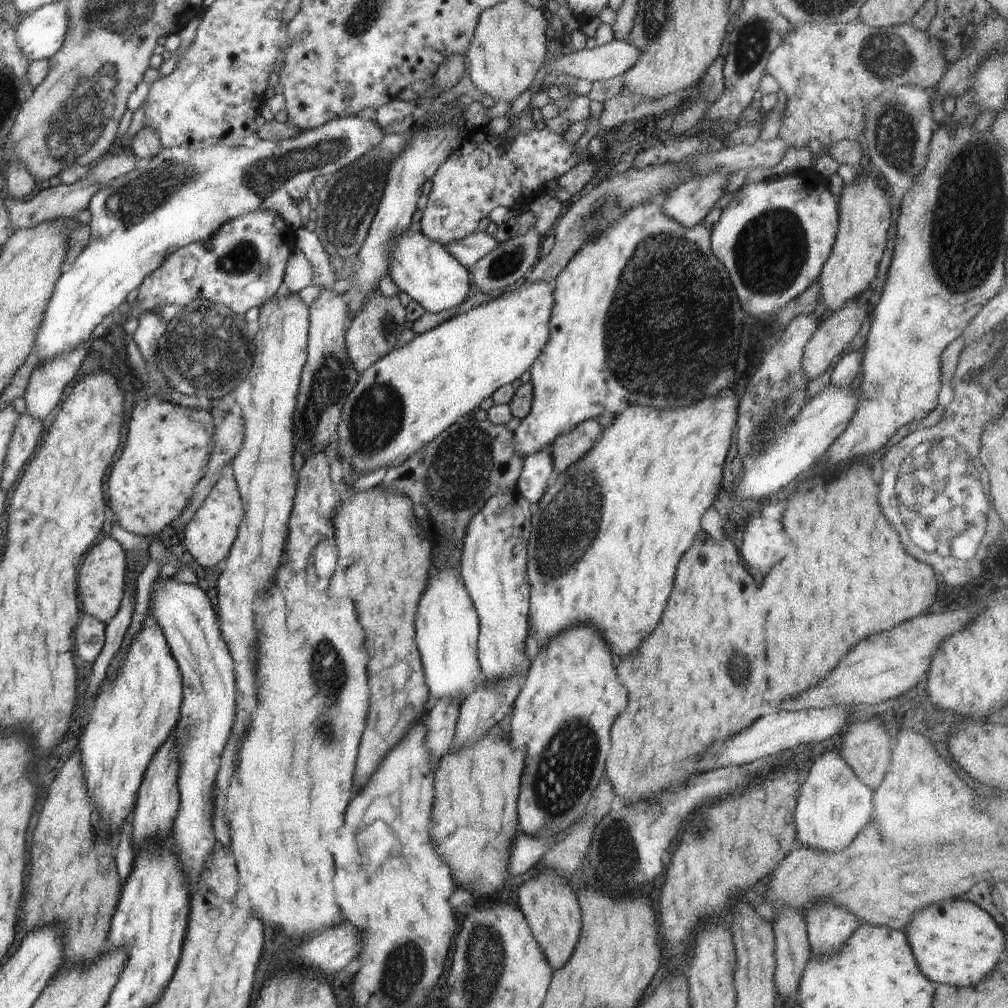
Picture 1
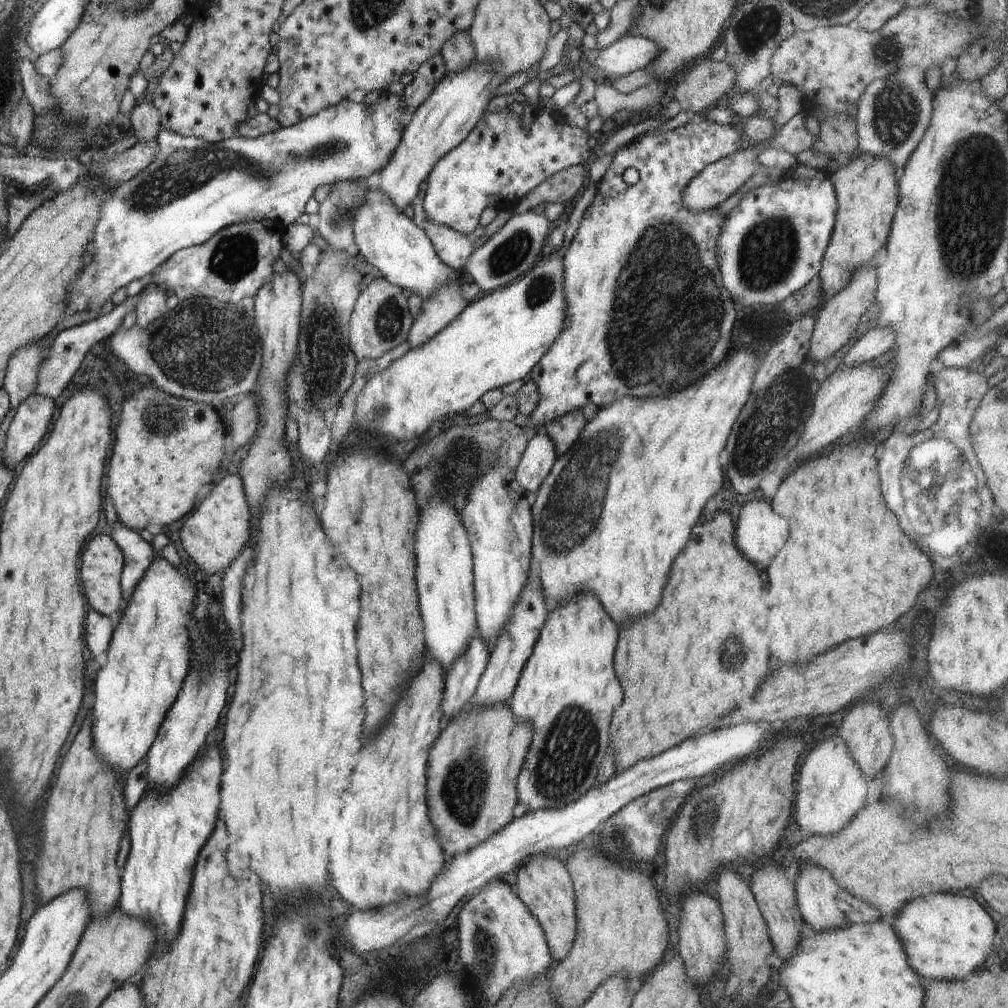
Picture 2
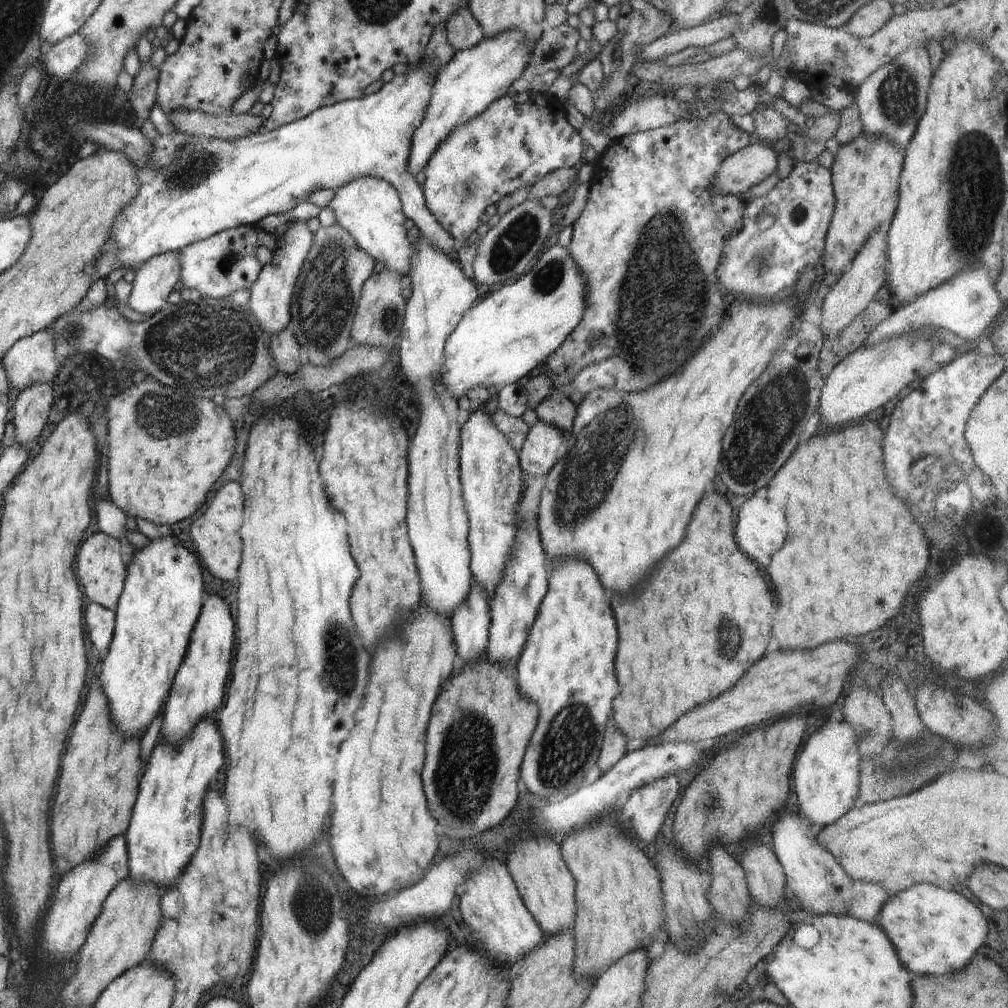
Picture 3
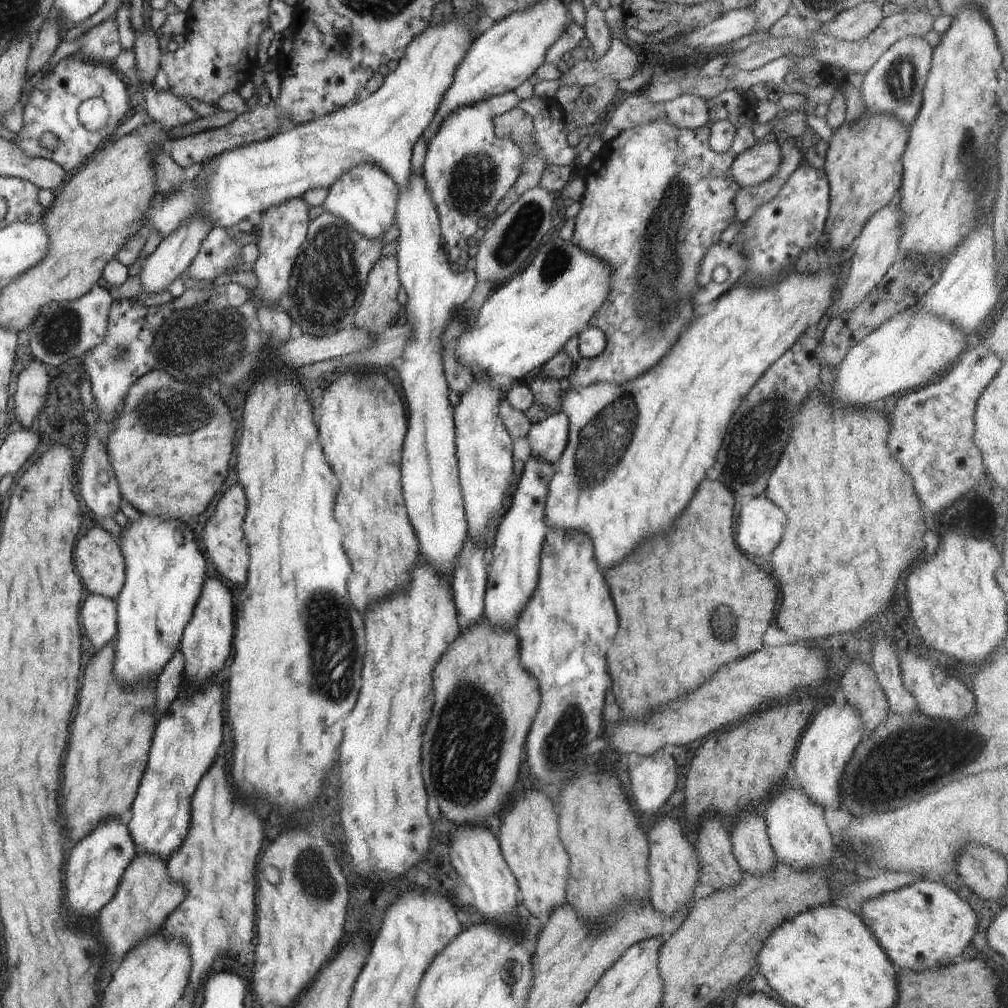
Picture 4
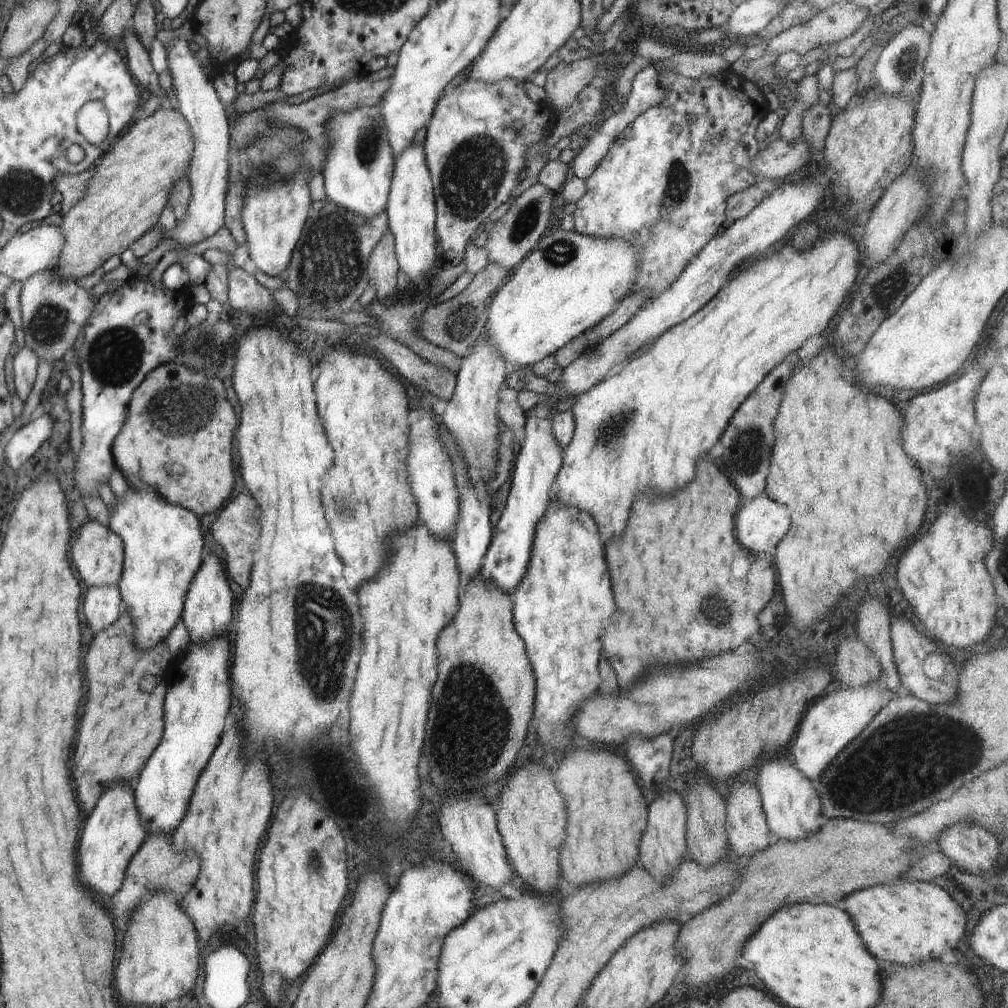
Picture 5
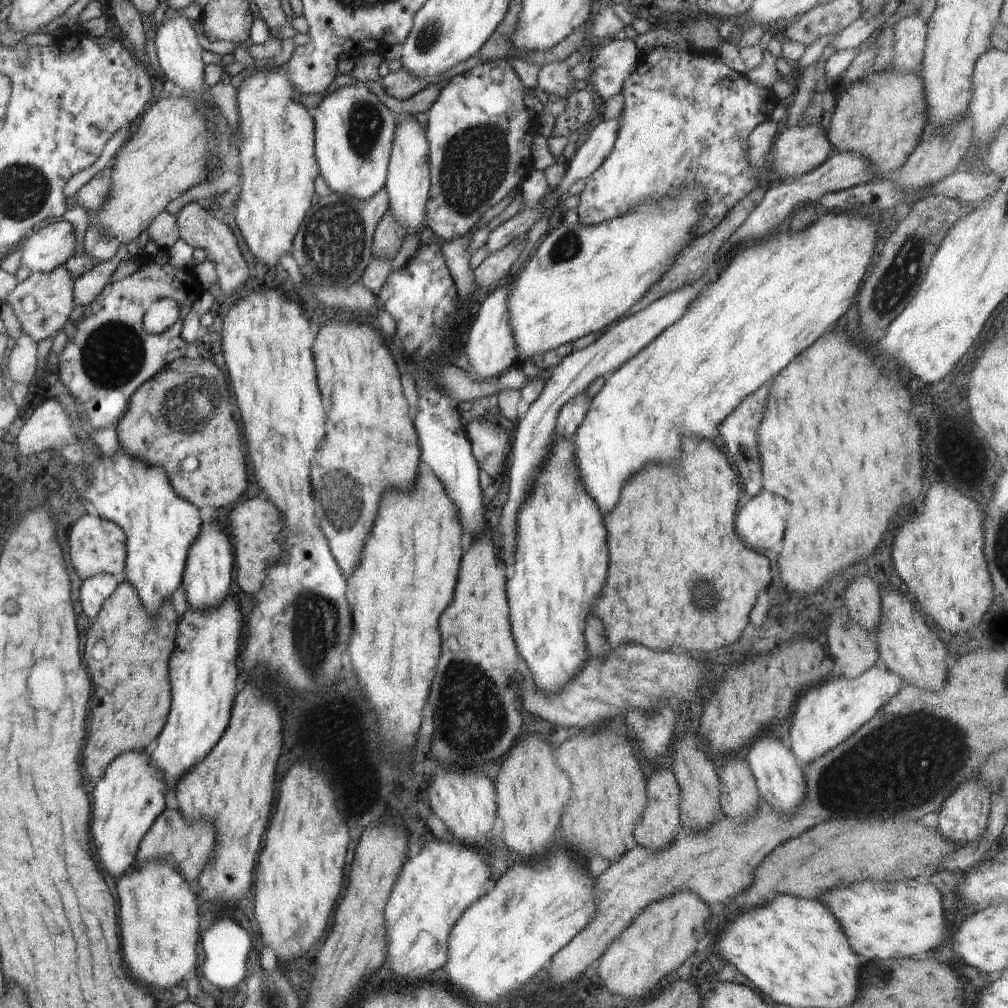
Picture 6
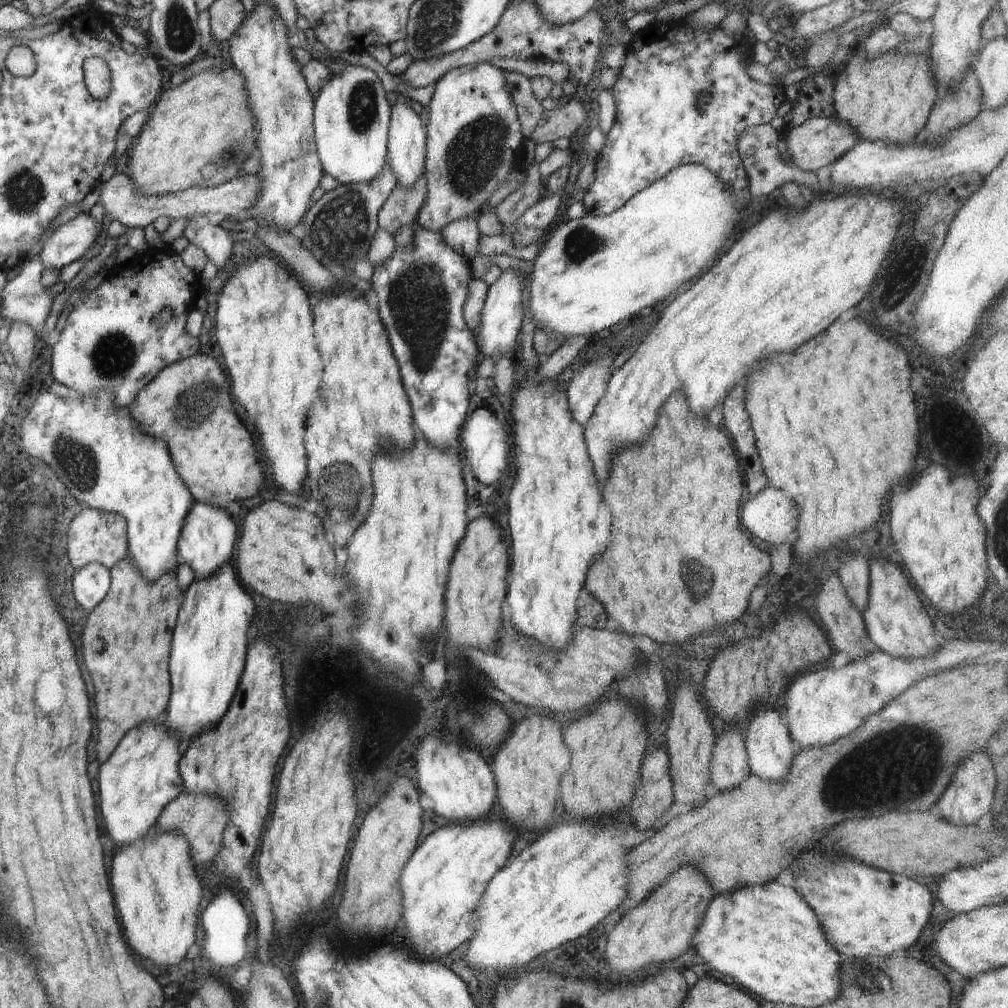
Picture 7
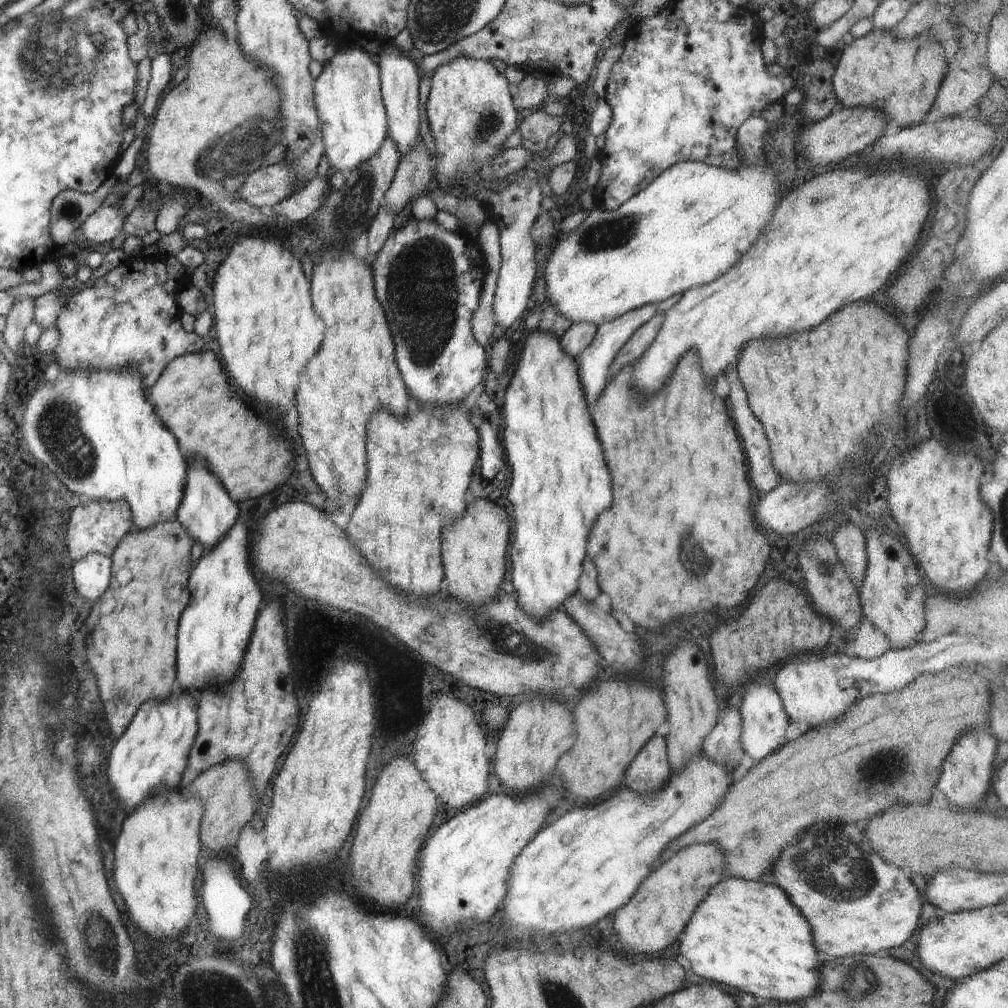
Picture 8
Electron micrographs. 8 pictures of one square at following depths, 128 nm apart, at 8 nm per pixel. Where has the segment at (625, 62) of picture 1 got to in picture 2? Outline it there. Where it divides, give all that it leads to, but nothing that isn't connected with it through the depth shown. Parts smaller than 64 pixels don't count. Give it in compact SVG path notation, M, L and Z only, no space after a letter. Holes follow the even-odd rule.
M626 34L599 52L590 73L602 80L622 77L648 67L658 55L659 48L653 40Z

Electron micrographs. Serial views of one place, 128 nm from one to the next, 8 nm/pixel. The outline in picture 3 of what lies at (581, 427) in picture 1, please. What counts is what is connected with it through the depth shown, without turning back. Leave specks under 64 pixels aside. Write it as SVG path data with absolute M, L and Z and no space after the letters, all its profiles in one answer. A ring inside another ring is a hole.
M553 387L550 394L534 408L534 412L536 412L540 421L559 428L567 435L571 430L576 407L568 396Z

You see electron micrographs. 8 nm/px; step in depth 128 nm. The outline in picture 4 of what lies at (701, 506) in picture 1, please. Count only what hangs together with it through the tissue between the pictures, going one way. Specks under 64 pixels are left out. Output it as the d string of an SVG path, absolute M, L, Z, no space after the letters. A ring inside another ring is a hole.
M836 268L824 270L825 274L799 272L794 269L788 270L780 278L768 283L758 283L758 286L738 286L731 288L725 295L716 302L714 310L706 312L704 316L698 316L682 336L678 336L678 344L670 348L670 354L660 360L660 364L655 364L648 371L643 372L638 378L626 381L622 384L597 383L585 387L572 387L561 392L561 408L569 418L569 441L564 452L558 458L555 465L555 474L549 484L549 495L545 502L546 522L549 526L558 527L559 531L582 531L594 542L594 552L596 552L596 562L600 568L610 568L616 562L620 562L626 554L630 554L644 536L650 536L654 532L664 532L672 520L686 508L690 498L694 496L698 484L704 480L708 468L714 464L714 458L718 454L718 448L722 446L726 426L730 416L736 412L742 399L750 392L756 381L770 368L770 364L776 362L792 345L800 338L804 332L814 329L816 324L832 307L834 291L837 287L838 274Z

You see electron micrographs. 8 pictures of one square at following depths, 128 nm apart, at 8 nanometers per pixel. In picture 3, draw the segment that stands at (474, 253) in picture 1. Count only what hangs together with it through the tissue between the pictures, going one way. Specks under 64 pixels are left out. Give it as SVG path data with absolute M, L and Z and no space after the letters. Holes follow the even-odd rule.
M421 58L417 63L412 63L407 65L407 72L402 75L394 75L390 82L384 83L383 86L377 91L373 92L370 95L364 95L362 98L357 99L348 99L345 101L337 102L333 105L328 105L319 109L316 109L314 112L311 112L308 116L304 118L295 120L294 122L282 125L280 128L277 128L273 131L266 131L265 133L258 132L247 137L240 137L234 140L222 140L219 138L207 139L202 137L192 137L186 134L180 134L179 131L176 131L175 128L170 124L167 114L162 110L162 107L159 107L158 102L154 103L151 106L149 112L149 120L154 123L156 130L160 132L161 135L184 135L185 144L181 149L177 157L165 167L162 167L156 174L150 174L144 176L142 180L142 186L140 191L136 196L136 199L133 200L133 203L129 204L129 207L125 208L125 211L121 212L121 215L117 216L117 219L113 224L113 234L111 238L113 241L116 241L116 244L119 246L118 258L121 262L120 266L122 267L131 267L139 262L146 263L148 260L152 259L154 255L162 254L163 252L170 251L181 251L185 246L196 242L197 240L204 240L217 232L223 231L224 229L231 229L234 227L241 227L244 225L253 225L257 226L258 222L262 220L268 214L282 214L282 212L288 212L292 210L295 206L301 202L307 201L308 196L316 190L322 188L328 188L328 190L336 190L340 187L343 187L346 183L356 180L360 177L372 177L375 179L382 179L388 181L399 194L399 199L402 205L403 213L408 219L410 224L414 224L419 228L423 237L426 237L430 242L438 247L443 253L455 256L455 248L453 246L452 237L438 224L437 218L428 210L428 207L425 203L425 198L423 195L423 190L420 189L420 186L416 182L416 179L413 175L413 172L409 169L409 158L412 144L412 137L414 131L418 128L418 125L423 121L423 116L425 115L431 94L432 89L438 76L440 70L432 70L430 67L427 67Z

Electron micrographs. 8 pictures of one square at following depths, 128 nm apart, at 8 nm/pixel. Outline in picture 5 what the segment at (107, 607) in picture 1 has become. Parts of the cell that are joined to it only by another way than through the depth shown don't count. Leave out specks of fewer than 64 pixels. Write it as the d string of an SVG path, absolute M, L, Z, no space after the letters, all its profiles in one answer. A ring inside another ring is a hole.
M96 520L88 521L79 529L74 540L74 566L84 584L88 578L88 586L117 585L124 572L124 541L121 536Z

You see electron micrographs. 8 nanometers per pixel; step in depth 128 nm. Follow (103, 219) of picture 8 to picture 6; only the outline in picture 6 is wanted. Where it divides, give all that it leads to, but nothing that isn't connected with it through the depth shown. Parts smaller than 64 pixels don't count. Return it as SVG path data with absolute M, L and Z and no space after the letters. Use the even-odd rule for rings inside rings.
M69 221L51 222L32 233L20 246L20 264L30 272L48 274L62 266L73 255L76 235Z

